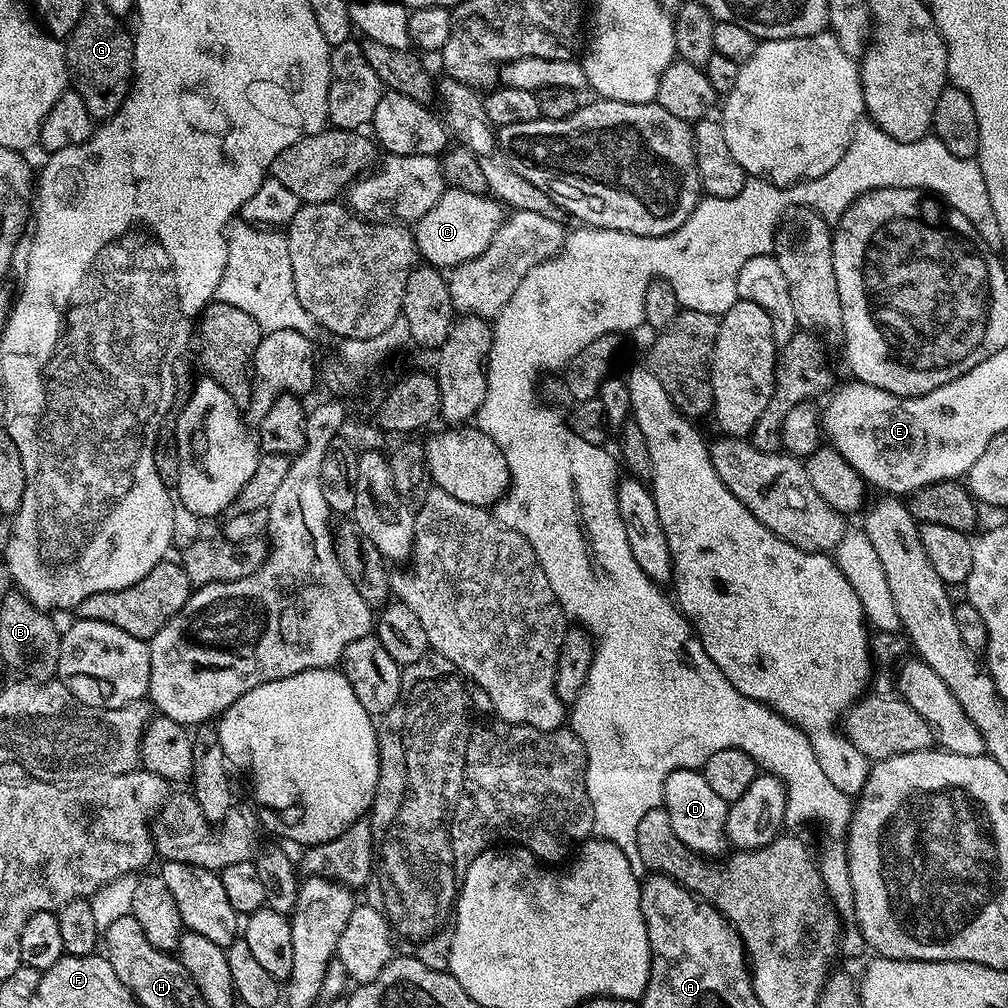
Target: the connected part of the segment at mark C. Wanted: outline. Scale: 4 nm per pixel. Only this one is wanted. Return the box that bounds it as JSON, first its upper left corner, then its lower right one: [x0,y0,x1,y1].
[414,188,505,270]

